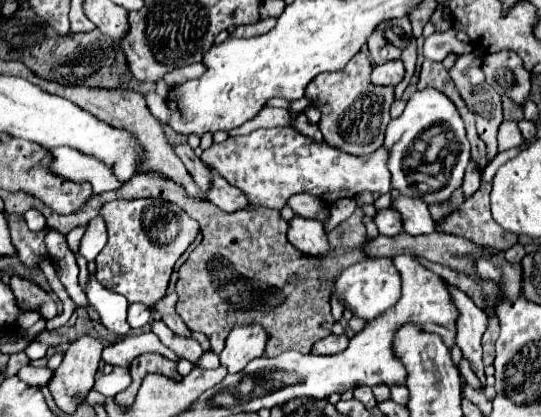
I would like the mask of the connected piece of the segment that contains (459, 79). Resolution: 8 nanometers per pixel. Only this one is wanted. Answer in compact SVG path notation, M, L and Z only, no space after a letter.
M472 53L460 55L448 73L450 73L456 89L460 91L462 99L466 101L468 109L474 113L478 135L486 141L488 159L492 159L498 153L496 133L502 123L500 95L490 85L486 87L482 63Z

